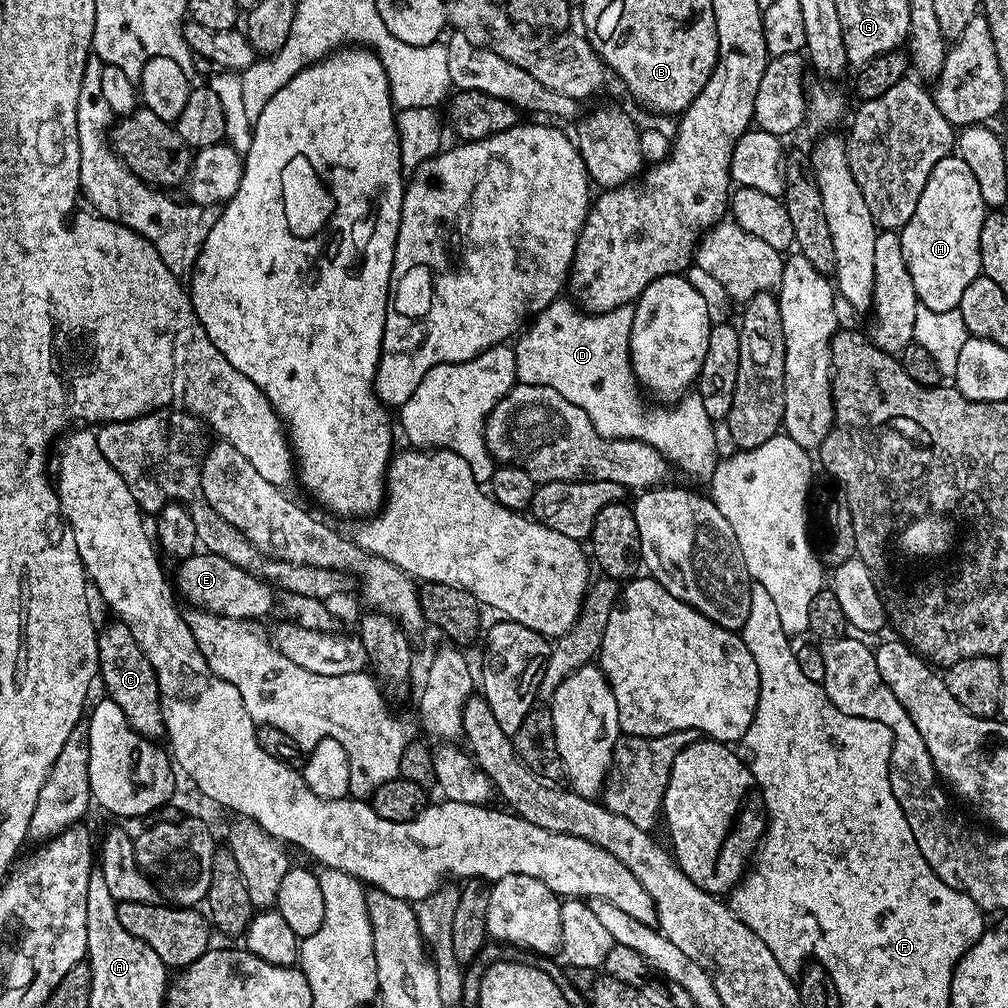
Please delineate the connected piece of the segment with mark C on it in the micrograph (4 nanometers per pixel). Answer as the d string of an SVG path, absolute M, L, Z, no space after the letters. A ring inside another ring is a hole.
M113 619L111 623L105 628L103 625L96 637L100 663L98 680L99 683L104 683L103 695L117 704L128 720L128 724L139 736L145 736L153 742L159 741L165 735L164 715L154 666L150 666L146 654L142 654L142 646L134 642L134 634L130 634L130 626L117 619Z

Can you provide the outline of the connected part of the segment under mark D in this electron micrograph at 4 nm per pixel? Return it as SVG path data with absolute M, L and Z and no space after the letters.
M564 299L550 302L519 333L514 344L517 381L546 384L558 390L566 402L574 402L574 406L584 411L602 438L641 440L658 449L673 465L680 464L686 475L703 482L712 479L718 461L714 421L702 407L702 398L688 394L671 406L647 408L644 405L645 393L632 369L632 308L625 306L589 314L571 299Z

